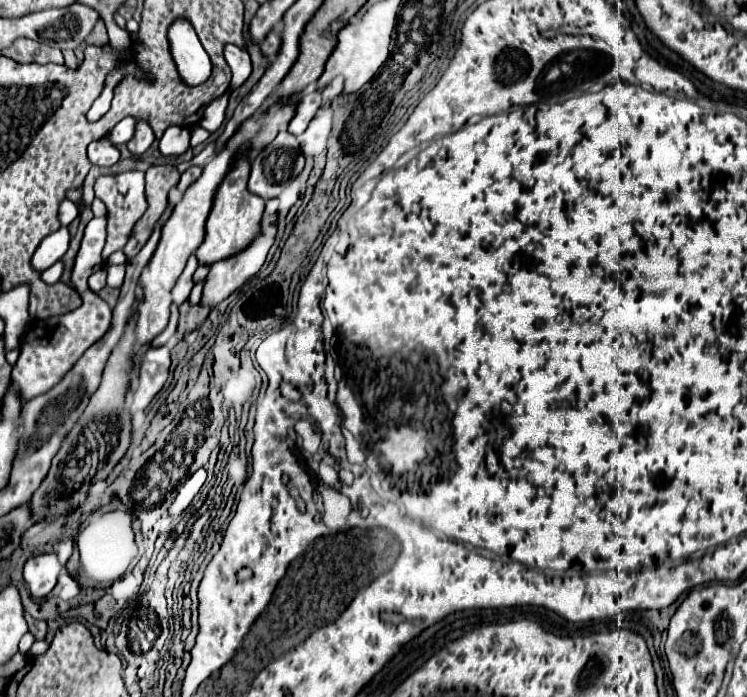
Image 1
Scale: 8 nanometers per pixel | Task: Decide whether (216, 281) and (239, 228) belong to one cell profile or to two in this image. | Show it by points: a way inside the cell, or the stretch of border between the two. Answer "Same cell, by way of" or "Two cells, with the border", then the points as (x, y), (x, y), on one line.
Two cells, with the border (210, 266), (218, 261), (239, 255), (244, 249), (250, 248), (255, 238), (263, 233), (262, 221), (264, 217)

